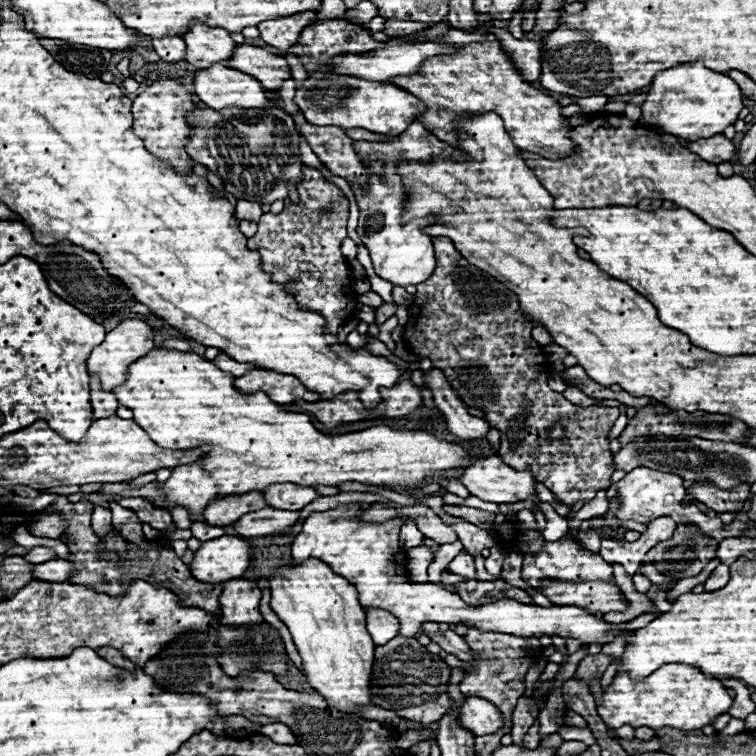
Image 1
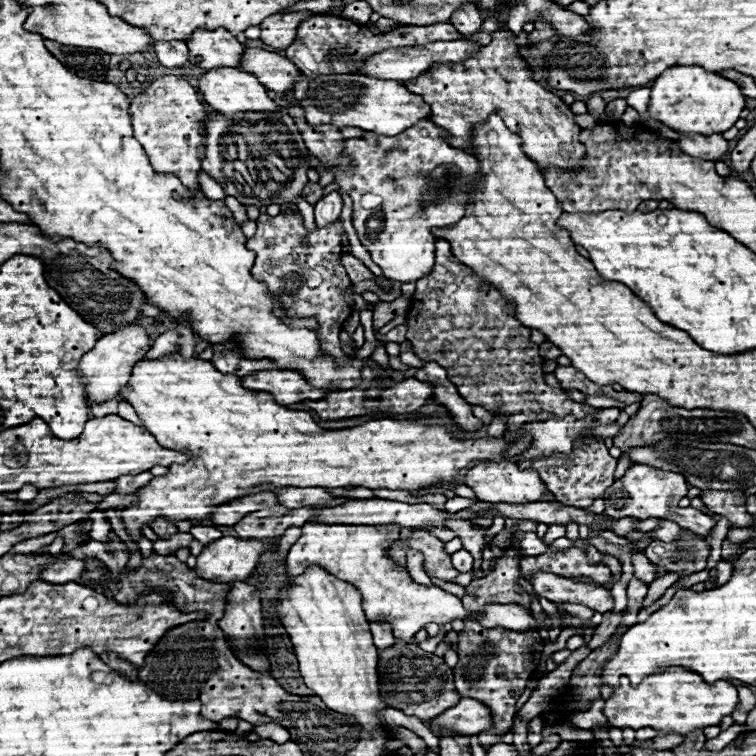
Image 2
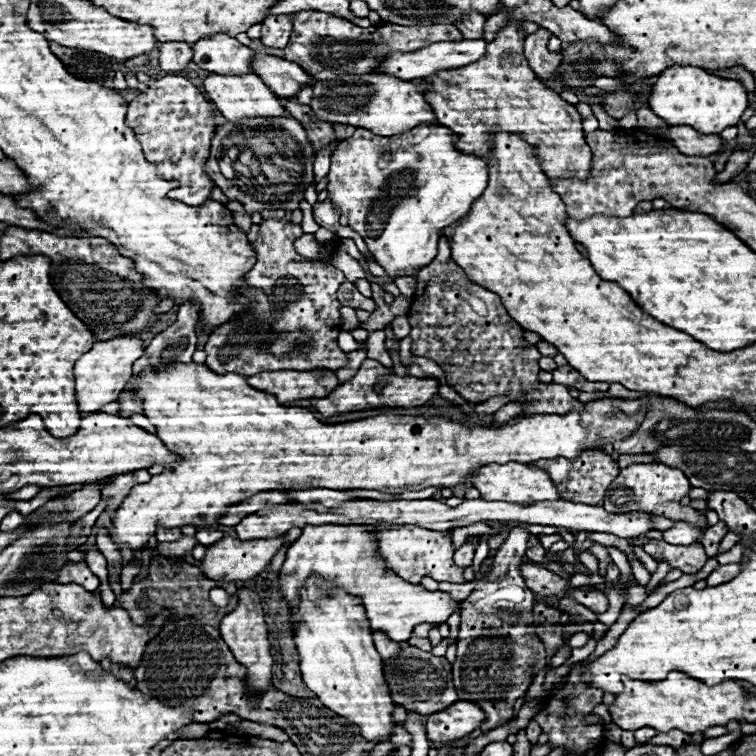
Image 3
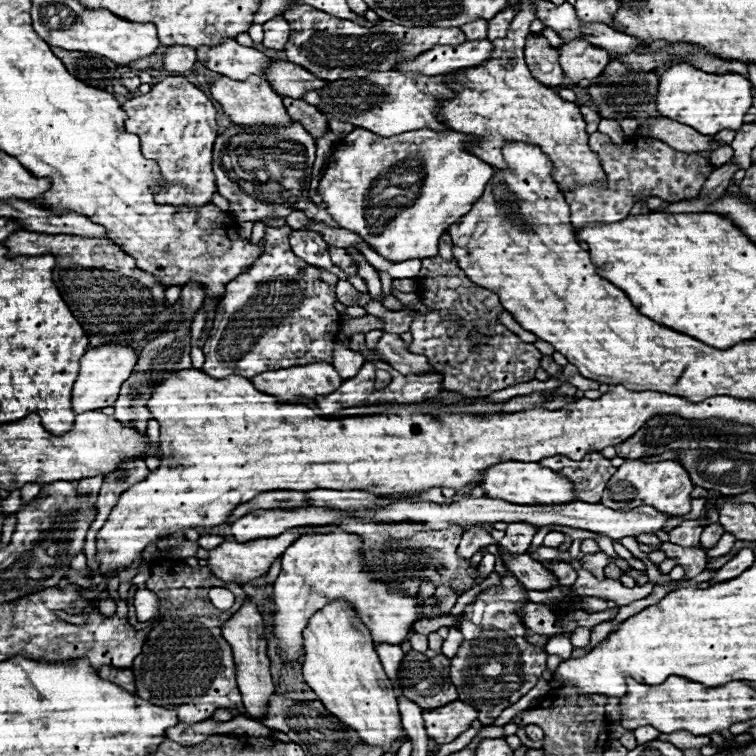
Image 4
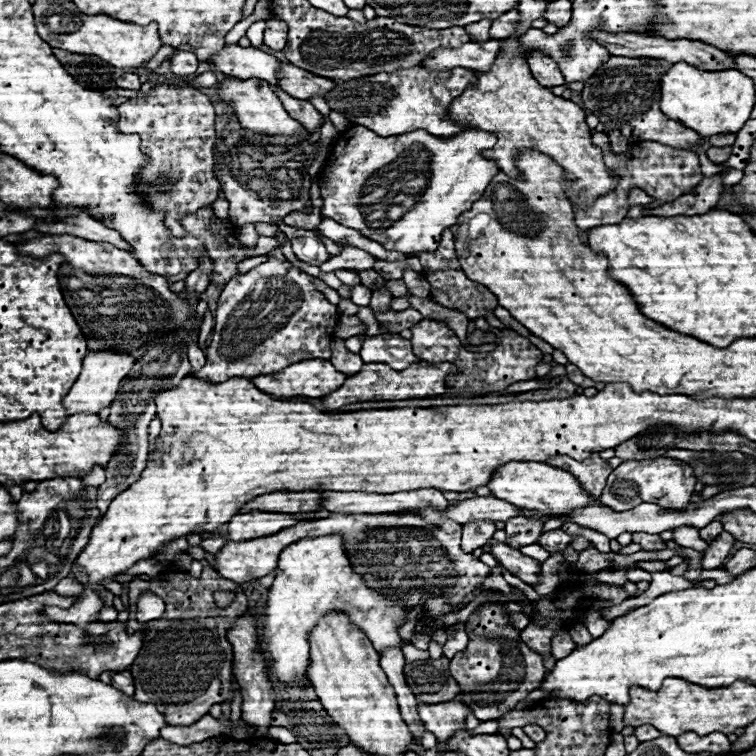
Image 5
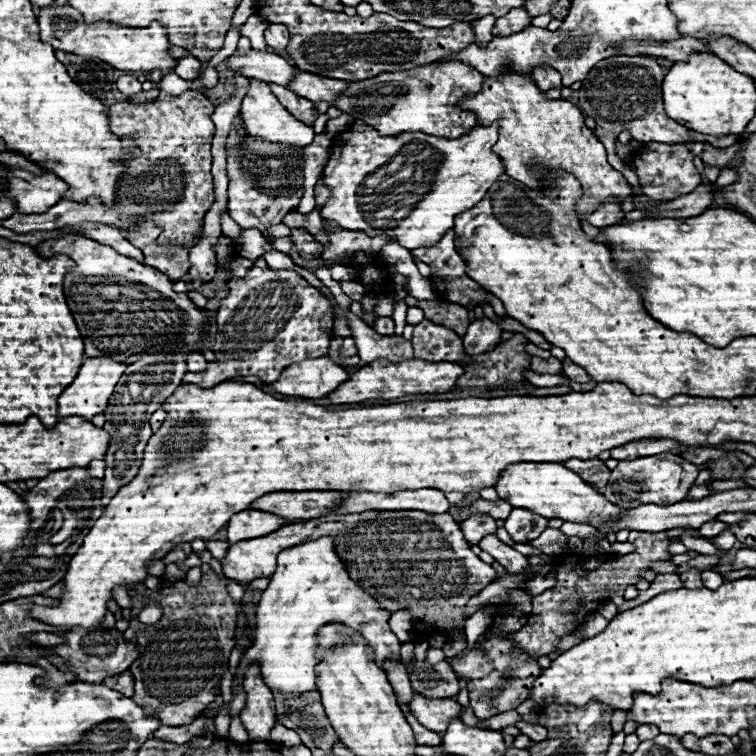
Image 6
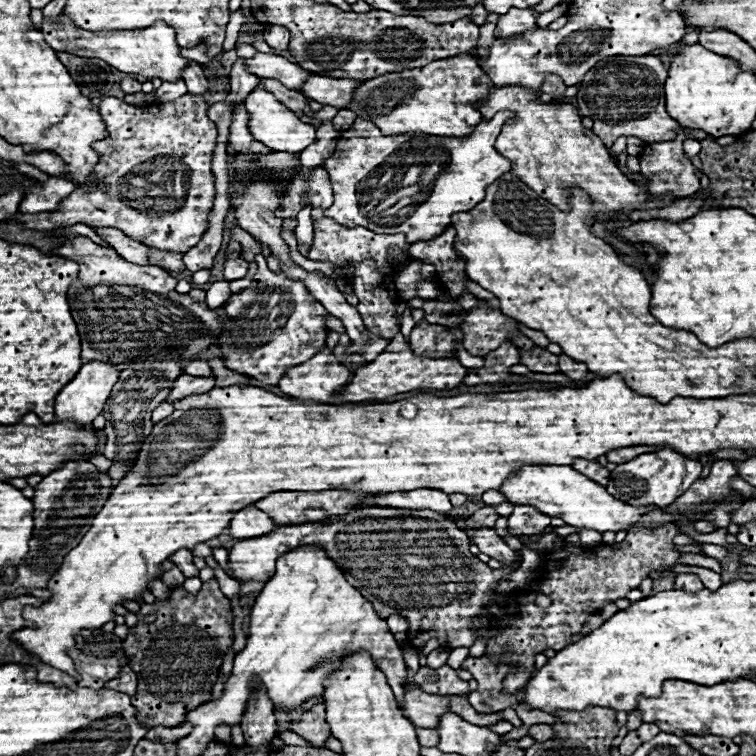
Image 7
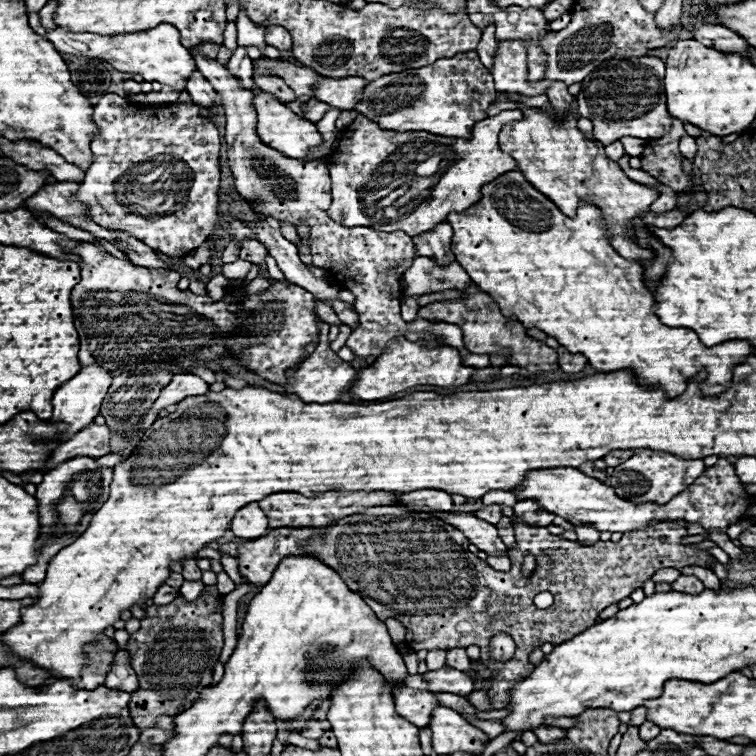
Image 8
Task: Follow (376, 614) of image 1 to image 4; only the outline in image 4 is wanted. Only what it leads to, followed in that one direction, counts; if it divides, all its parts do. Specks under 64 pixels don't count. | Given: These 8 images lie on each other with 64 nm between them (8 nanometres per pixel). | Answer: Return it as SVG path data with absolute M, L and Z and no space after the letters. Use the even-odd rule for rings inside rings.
M378 644L378 646L376 646L376 652L378 652L380 660L382 660L382 666L384 666L384 670L386 670L388 678L394 682L396 692L398 692L398 694L402 694L400 686L396 684L396 672L398 672L400 660L404 658L402 648L400 648L400 646L392 646L392 644Z

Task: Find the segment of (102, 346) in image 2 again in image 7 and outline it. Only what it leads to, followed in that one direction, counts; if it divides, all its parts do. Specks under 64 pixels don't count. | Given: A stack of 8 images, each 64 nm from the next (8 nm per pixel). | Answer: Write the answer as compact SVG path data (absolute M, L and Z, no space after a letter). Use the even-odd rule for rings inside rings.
M88 362L82 364L80 372L58 392L56 404L58 404L58 420L76 420L78 424L90 424L98 414L102 414L104 404L112 392L112 386L116 384L120 376L120 366L116 364L104 364L104 362Z

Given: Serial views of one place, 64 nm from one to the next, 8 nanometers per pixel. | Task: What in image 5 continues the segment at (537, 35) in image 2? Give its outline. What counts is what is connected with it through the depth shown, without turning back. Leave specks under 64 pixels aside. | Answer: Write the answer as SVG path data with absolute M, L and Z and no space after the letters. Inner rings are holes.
M528 52L528 64L532 70L532 76L546 88L562 86L564 78L560 76L560 70L556 68L556 62L550 56L544 56L544 52Z

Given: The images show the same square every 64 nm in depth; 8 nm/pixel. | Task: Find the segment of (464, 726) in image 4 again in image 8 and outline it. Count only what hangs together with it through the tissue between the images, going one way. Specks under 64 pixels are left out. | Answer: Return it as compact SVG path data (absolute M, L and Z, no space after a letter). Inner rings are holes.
M402 686L400 690L394 692L394 702L396 702L396 712L418 728L428 726L428 716L432 716L432 708L440 704L432 692L414 690L408 686Z

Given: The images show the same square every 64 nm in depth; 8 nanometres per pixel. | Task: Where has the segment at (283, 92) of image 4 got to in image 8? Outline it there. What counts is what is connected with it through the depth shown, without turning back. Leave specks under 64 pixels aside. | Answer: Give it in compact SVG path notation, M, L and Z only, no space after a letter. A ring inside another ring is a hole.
M352 76L348 80L322 78L320 84L314 88L314 92L316 92L314 98L330 104L334 108L340 108L340 110L352 110L366 84L368 84L368 80L364 80L360 76Z

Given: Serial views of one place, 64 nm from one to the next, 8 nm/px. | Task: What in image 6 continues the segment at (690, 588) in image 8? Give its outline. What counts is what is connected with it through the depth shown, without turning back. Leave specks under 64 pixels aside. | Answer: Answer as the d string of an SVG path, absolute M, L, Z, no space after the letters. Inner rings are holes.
M692 568L690 572L682 574L682 582L686 584L686 588L702 588L702 580L700 580L700 570Z

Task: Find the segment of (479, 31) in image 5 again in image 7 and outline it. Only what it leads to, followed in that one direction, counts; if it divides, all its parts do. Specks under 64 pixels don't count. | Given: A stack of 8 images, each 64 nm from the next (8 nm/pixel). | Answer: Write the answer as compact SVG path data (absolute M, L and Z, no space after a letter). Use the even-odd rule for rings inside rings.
M488 14L486 20L484 20L484 24L480 26L480 40L478 40L478 52L480 52L480 56L486 56L490 44L494 42L496 22L498 22L498 16L496 14Z

